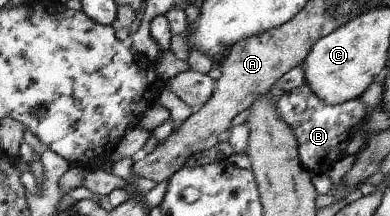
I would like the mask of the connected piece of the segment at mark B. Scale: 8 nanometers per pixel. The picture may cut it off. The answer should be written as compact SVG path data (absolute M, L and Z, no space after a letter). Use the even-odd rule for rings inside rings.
M305 83L298 88L283 92L283 95L277 97L275 102L275 111L279 119L293 131L293 137L297 143L298 160L311 175L326 173L337 159L346 155L345 147L352 136L351 127L365 121L367 117L365 113L370 110L361 103L360 97L339 105L327 105L321 99L317 99ZM297 91L305 99L303 105L297 105Z

